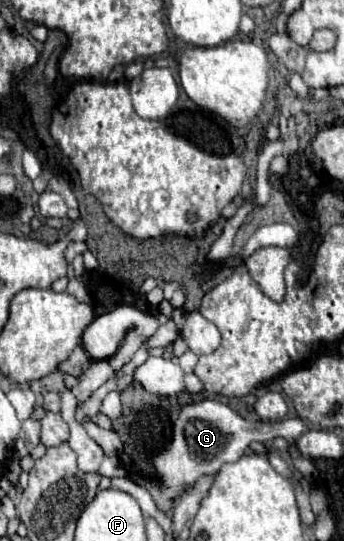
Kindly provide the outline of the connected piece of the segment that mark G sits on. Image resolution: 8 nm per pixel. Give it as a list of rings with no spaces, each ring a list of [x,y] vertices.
[[[204,399],[200,403],[192,403],[182,407],[176,425],[174,425],[174,441],[170,441],[158,455],[154,455],[152,463],[156,471],[162,475],[162,487],[160,485],[146,485],[148,491],[152,493],[158,509],[168,513],[178,495],[194,483],[194,479],[200,479],[202,475],[216,473],[222,465],[238,461],[248,445],[252,441],[262,441],[268,443],[274,437],[284,437],[288,443],[294,443],[308,427],[304,425],[302,419],[282,419],[278,423],[262,423],[262,421],[248,421],[240,417],[236,411],[232,411],[228,405],[214,401],[214,399]]]

